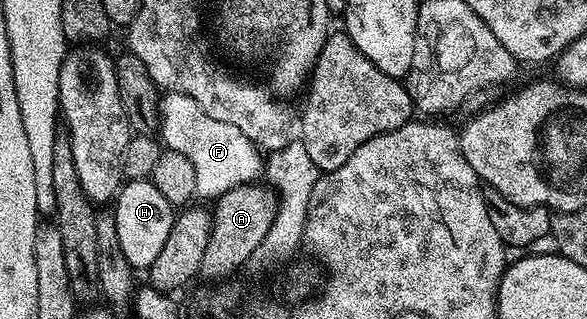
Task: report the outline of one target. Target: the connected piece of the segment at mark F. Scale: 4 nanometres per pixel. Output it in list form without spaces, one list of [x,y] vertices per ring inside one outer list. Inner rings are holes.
[[[166,93],[161,100],[161,116],[160,141],[170,150],[183,152],[183,156],[191,160],[195,167],[197,193],[202,199],[222,198],[232,189],[256,183],[262,177],[263,154],[257,145],[247,140],[239,128],[207,116],[191,96]]]

